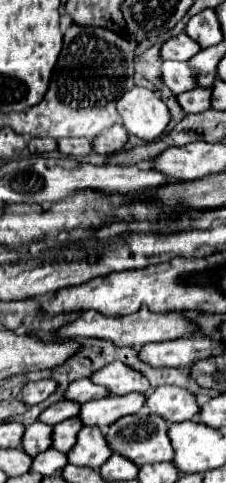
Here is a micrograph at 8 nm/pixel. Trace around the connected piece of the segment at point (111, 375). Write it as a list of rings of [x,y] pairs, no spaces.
[[[119,361],[109,363],[105,369],[99,369],[93,375],[93,381],[107,387],[113,395],[127,395],[133,391],[147,393],[151,387],[145,375],[137,373],[135,369],[129,369],[127,365],[121,365]]]

